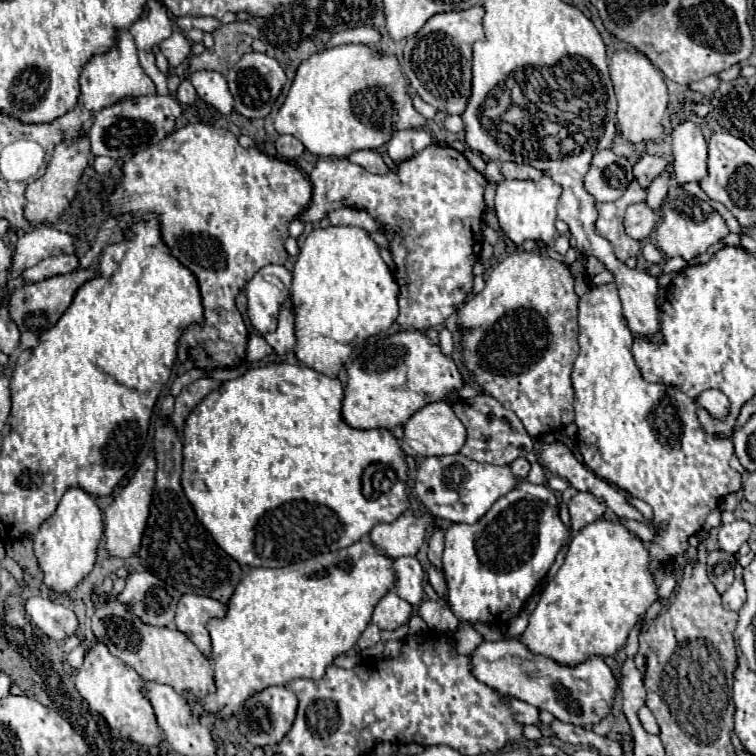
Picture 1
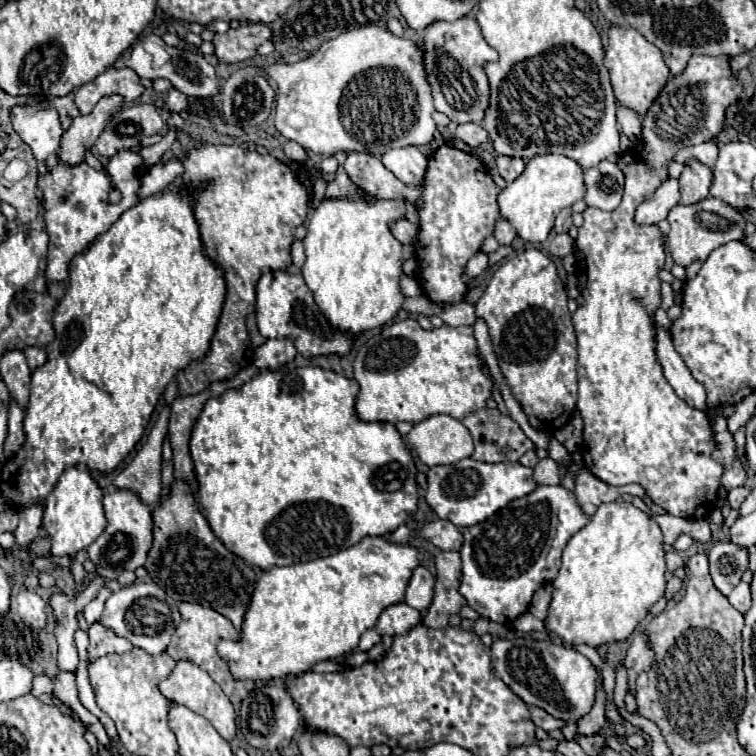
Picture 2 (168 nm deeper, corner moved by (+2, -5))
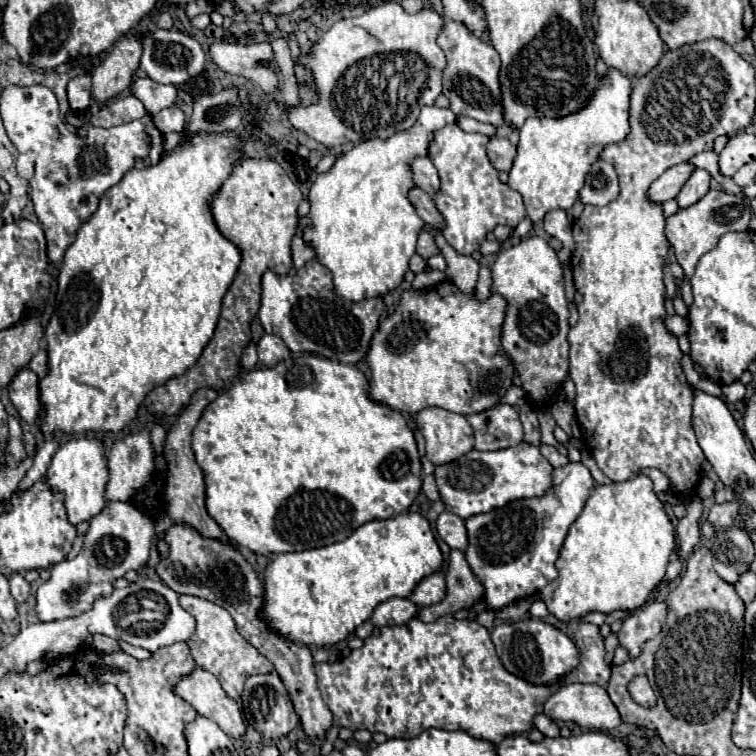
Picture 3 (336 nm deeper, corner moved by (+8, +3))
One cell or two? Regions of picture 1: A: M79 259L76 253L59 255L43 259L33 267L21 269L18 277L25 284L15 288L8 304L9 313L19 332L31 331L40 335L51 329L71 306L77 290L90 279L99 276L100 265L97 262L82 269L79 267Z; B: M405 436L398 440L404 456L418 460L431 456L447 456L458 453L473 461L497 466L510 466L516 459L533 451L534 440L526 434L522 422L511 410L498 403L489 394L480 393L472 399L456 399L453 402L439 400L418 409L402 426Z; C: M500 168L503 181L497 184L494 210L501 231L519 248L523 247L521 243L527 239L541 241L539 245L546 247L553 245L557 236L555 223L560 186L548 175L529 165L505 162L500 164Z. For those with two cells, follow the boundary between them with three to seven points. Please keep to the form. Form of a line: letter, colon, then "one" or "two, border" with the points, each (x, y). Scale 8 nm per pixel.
A: two, border (79, 268), (62, 274), (49, 275), (36, 282), (25, 284)
B: two, border (449, 402), (452, 412), (464, 426), (466, 433), (464, 442), (458, 449), (459, 451)
C: two, border (541, 173), (537, 180), (503, 178)

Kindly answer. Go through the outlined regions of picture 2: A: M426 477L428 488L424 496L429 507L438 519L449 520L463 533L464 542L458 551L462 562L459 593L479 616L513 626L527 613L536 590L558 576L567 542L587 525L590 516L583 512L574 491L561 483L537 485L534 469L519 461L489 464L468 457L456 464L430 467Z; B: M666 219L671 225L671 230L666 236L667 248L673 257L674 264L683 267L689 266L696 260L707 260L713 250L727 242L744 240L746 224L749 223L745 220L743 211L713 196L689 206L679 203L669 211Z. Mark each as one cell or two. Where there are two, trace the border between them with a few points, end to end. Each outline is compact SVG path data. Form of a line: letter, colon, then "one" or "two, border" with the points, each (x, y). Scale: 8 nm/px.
A: two, border (538, 485), (533, 491), (511, 500), (483, 521), (460, 529)
B: one

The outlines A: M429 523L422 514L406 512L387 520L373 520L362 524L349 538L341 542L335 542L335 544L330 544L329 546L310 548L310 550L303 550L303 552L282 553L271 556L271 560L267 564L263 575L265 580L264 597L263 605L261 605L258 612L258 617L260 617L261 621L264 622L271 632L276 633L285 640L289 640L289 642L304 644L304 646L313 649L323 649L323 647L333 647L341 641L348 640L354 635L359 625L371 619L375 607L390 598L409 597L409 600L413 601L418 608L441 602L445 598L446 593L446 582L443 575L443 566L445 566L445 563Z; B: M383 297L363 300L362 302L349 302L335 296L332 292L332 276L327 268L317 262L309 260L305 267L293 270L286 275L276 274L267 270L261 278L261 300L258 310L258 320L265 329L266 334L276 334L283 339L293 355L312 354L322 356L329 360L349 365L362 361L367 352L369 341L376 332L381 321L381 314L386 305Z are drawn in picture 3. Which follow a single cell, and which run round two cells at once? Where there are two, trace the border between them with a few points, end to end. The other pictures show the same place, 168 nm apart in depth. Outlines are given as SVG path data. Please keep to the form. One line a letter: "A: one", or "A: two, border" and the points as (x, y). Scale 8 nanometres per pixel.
A: two, border (442, 570), (433, 571), (425, 575), (414, 586), (408, 596)
B: one

